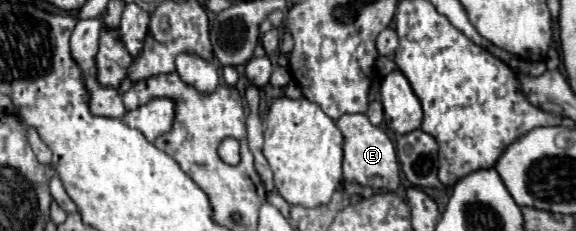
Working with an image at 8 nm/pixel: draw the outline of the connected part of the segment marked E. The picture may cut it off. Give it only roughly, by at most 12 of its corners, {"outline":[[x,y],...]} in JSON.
{"outline":[[364,113],[342,115],[344,179],[396,191],[390,137]]}

